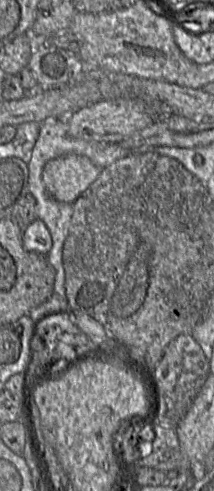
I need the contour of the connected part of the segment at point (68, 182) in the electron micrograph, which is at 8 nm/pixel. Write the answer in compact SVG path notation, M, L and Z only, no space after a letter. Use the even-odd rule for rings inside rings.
M67 154L46 163L42 181L54 199L74 203L97 179L102 169L86 156Z

